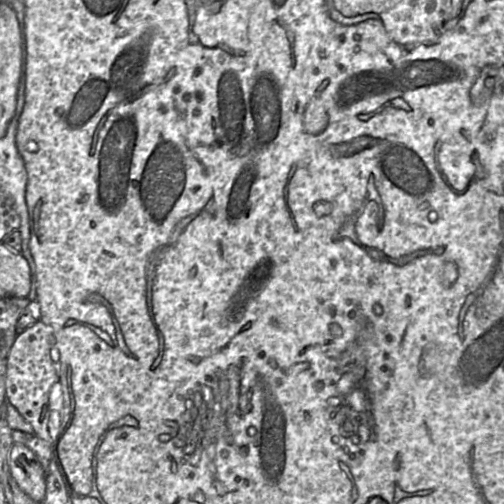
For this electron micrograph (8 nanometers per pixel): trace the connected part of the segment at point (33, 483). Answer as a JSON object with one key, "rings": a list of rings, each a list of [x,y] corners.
{"rings":[[[13,444],[8,458],[10,472],[18,487],[37,503],[46,494],[46,472],[37,456],[23,444]]]}

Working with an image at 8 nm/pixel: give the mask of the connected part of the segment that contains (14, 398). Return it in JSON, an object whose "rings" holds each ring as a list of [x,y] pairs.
{"rings":[[[38,320],[18,334],[7,356],[6,370],[6,401],[14,406],[21,416],[33,427],[34,436],[52,444],[50,431],[57,431],[62,425],[63,418],[59,412],[64,410],[64,417],[68,413],[69,398],[65,387],[59,381],[59,373],[55,368],[51,350],[55,344],[53,330],[50,326]]]}

